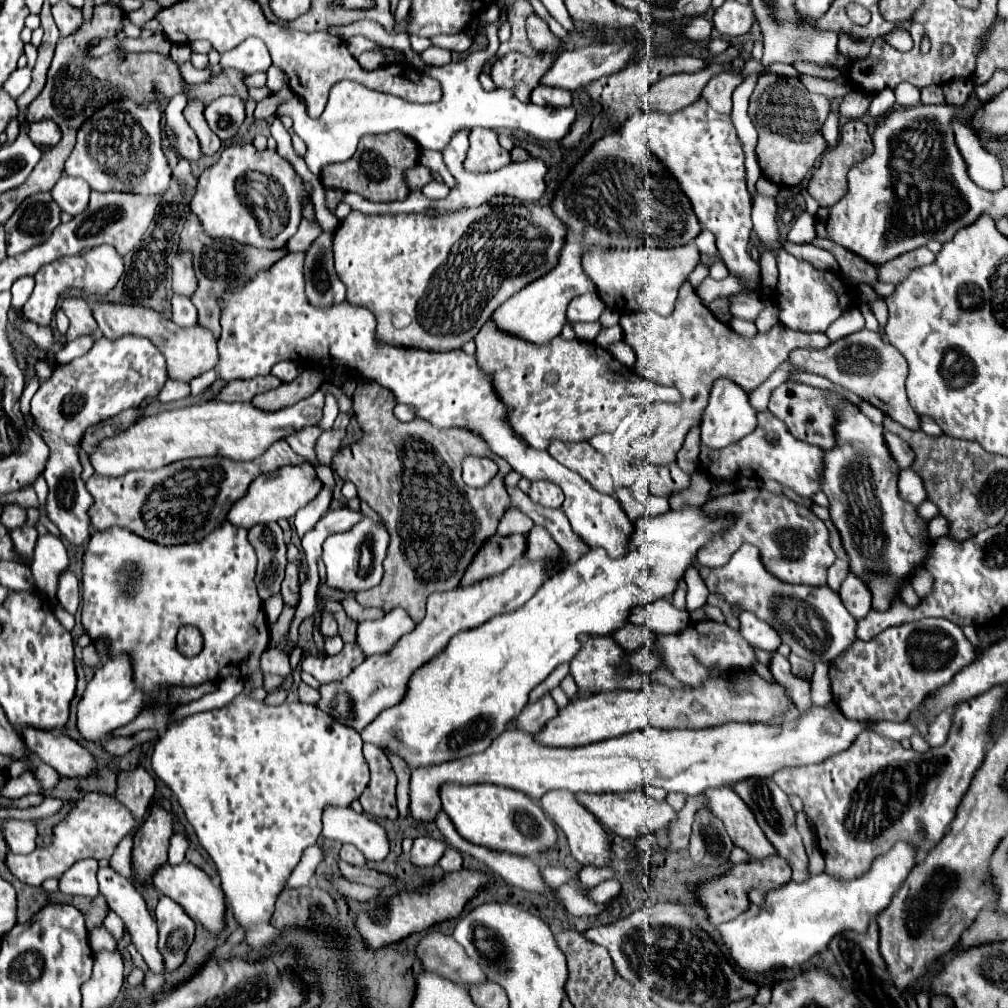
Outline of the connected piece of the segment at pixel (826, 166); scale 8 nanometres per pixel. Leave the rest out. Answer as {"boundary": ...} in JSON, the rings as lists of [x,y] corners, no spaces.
{"boundary":[[[862,120],[846,122],[842,128],[842,140],[838,142],[838,146],[826,150],[820,158],[820,166],[812,168],[810,186],[808,186],[812,198],[820,206],[836,204],[846,194],[846,174],[848,174],[850,166],[862,162],[862,158],[868,158],[872,152],[874,152],[874,146],[872,146],[872,138],[870,138],[868,130],[866,130],[866,124],[862,124]]]}

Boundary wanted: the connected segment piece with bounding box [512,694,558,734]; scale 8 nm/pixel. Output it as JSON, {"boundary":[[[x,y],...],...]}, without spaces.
{"boundary":[[[546,694],[544,698],[540,698],[534,704],[528,704],[522,714],[518,714],[518,718],[512,720],[512,724],[518,730],[526,730],[528,734],[538,734],[554,716],[558,714],[558,706],[552,700],[550,694]]]}

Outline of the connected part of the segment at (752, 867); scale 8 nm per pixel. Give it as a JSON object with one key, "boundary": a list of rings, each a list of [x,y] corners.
{"boundary":[[[778,854],[768,856],[764,860],[752,860],[746,864],[736,864],[726,876],[702,884],[704,890],[702,890],[700,898],[702,898],[704,910],[708,914],[708,920],[716,926],[720,926],[722,922],[734,920],[738,914],[742,914],[750,908],[750,900],[748,900],[750,890],[762,890],[762,892],[776,890],[778,886],[786,886],[786,882],[792,880],[790,876],[792,876],[792,870],[790,870],[788,862]]]}

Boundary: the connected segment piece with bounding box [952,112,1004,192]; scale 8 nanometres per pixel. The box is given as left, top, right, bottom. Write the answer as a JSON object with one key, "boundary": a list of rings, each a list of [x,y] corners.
{"boundary":[[[960,112],[958,118],[954,118],[952,126],[954,126],[954,134],[956,134],[956,144],[962,152],[962,156],[966,158],[970,178],[984,190],[990,190],[990,192],[1000,190],[1004,186],[1002,166],[992,154],[988,154],[980,146],[978,136],[966,126],[966,120],[962,118],[962,112]]]}

